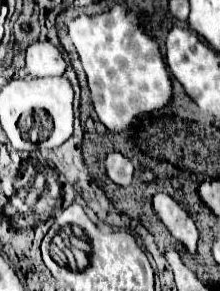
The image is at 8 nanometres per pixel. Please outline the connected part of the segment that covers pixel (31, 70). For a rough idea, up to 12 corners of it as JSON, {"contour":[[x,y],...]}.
{"contour":[[49,41],[29,45],[31,77],[59,77],[65,59]]}

